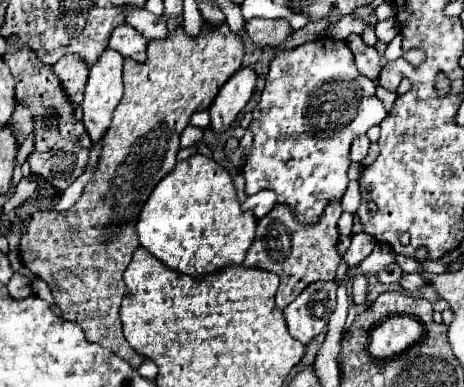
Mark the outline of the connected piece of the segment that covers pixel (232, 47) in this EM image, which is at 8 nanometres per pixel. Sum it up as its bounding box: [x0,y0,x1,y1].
[20,22,244,370]

